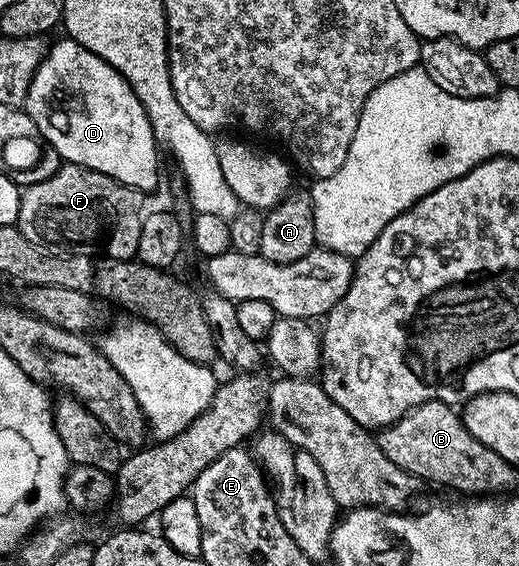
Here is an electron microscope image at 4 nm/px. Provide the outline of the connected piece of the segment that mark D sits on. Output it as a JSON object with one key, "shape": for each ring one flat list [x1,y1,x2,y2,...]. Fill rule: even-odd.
{"shape":[[67,36,60,37,54,47,45,51,38,71,34,73,32,84,26,93,24,109,34,121,37,133,47,138,62,159,84,168,92,168,96,172,104,172,104,176,112,176,120,184,129,186,131,191,154,190,158,186,158,149,160,143,150,128,150,119,145,113,138,112,135,118,118,118,130,102,135,101,133,90,129,85,110,86,103,92,102,98,86,98,86,82,90,82,98,74,99,58]]}

